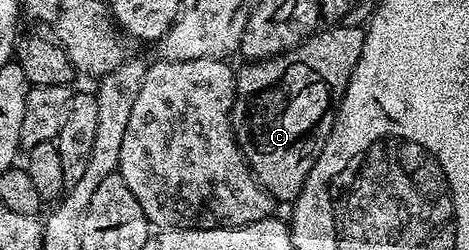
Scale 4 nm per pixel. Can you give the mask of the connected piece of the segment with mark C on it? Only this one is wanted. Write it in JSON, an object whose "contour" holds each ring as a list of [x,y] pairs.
{"contour":[[[332,24],[288,53],[269,57],[266,61],[252,61],[244,64],[243,70],[238,70],[235,105],[231,109],[235,141],[251,172],[276,202],[291,203],[299,196],[313,163],[333,131],[337,101],[331,98],[331,93],[342,95],[345,92],[353,75],[353,67],[357,67],[357,59],[361,59],[361,47],[365,43],[364,30],[351,24]]]}

